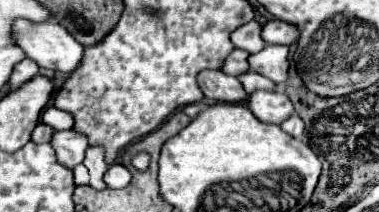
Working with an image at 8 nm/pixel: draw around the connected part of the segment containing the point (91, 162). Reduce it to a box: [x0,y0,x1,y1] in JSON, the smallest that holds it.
[83,149,107,191]

